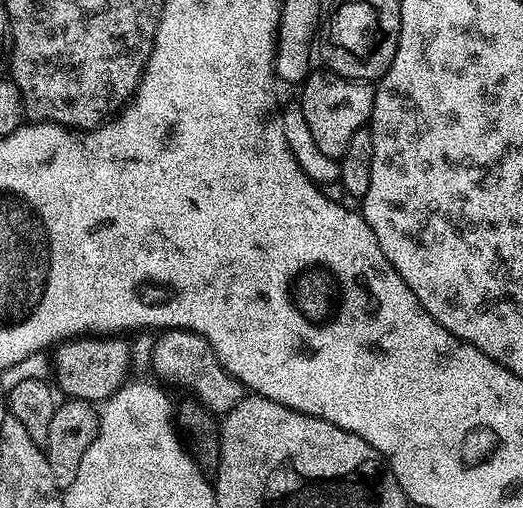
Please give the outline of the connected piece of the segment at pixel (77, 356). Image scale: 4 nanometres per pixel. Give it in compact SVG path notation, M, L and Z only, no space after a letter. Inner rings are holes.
M83 336L59 345L52 354L52 368L58 374L56 386L66 398L79 398L95 404L105 403L127 381L130 370L130 346L118 336L106 336L99 340Z

